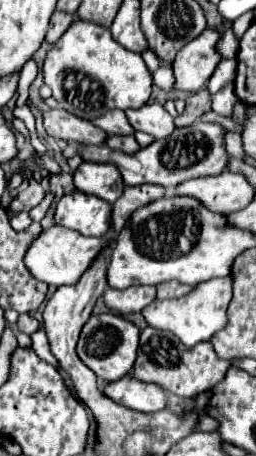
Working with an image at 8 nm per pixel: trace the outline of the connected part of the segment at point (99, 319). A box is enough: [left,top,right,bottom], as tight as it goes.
[77,312,139,382]

